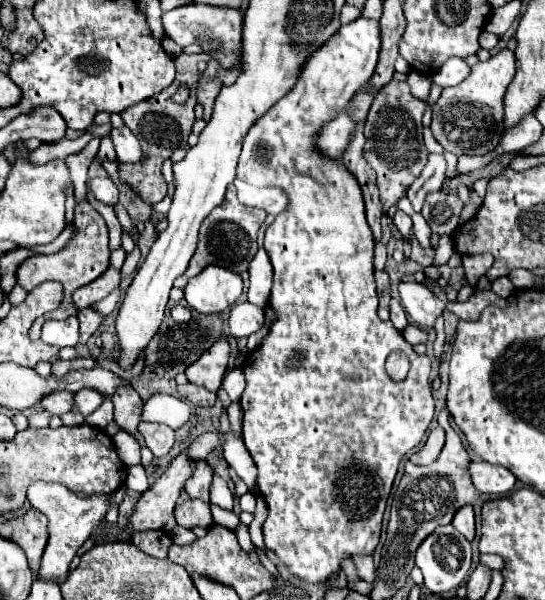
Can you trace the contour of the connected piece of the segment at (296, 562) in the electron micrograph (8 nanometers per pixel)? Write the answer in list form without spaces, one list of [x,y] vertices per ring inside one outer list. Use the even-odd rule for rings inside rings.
[[[359,16],[351,24],[341,26],[339,32],[331,40],[327,40],[323,48],[319,48],[313,56],[309,56],[295,88],[291,92],[287,92],[277,104],[273,104],[269,108],[269,112],[265,116],[261,116],[251,126],[251,130],[247,132],[247,136],[243,140],[243,152],[239,156],[239,166],[237,166],[237,178],[239,180],[245,180],[249,184],[275,184],[275,186],[283,188],[289,196],[287,210],[281,212],[275,218],[275,224],[271,224],[265,232],[265,250],[267,250],[271,264],[273,264],[273,270],[275,270],[275,282],[273,282],[273,290],[269,296],[269,306],[275,312],[275,322],[271,324],[265,340],[243,362],[247,388],[241,396],[241,406],[245,412],[245,416],[243,416],[243,442],[257,464],[257,470],[259,470],[257,486],[259,486],[259,492],[265,498],[267,508],[269,508],[269,516],[267,516],[262,528],[265,546],[277,554],[277,558],[283,562],[283,566],[293,576],[301,578],[307,584],[321,584],[321,582],[331,580],[341,570],[341,562],[345,558],[353,558],[355,554],[361,554],[361,556],[373,554],[373,548],[379,542],[381,520],[383,520],[385,504],[387,504],[387,498],[389,498],[395,474],[397,474],[397,466],[399,466],[401,458],[421,442],[421,438],[423,438],[423,434],[425,434],[425,430],[427,430],[427,426],[435,414],[435,398],[431,394],[431,384],[429,384],[431,360],[427,356],[417,356],[413,352],[411,344],[405,342],[403,334],[389,320],[383,322],[377,318],[379,298],[377,298],[375,278],[373,278],[373,244],[375,244],[375,240],[373,240],[371,228],[365,220],[361,188],[359,188],[357,180],[351,176],[351,172],[343,166],[343,162],[339,164],[339,162],[333,162],[333,160],[321,156],[317,152],[317,148],[313,146],[313,138],[315,138],[317,130],[321,128],[321,124],[333,120],[339,114],[339,110],[343,110],[343,106],[357,94],[361,84],[365,84],[373,76],[377,60],[379,60],[379,50],[381,50],[381,24],[377,20],[369,20],[369,18]],[[393,348],[403,350],[411,362],[409,376],[403,382],[393,382],[385,372],[385,360],[393,352]],[[297,354],[303,354],[303,362],[297,368],[293,368],[289,362]]]

